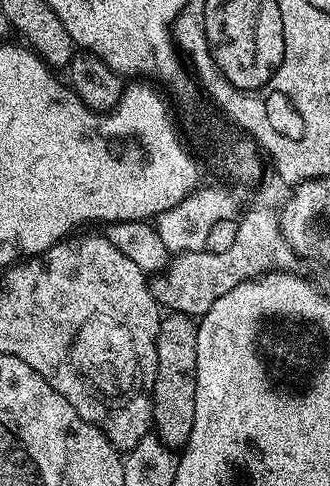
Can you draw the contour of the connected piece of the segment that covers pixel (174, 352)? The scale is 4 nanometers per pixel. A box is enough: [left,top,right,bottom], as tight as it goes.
[153,313,198,448]

